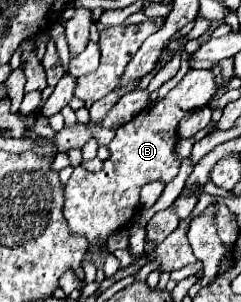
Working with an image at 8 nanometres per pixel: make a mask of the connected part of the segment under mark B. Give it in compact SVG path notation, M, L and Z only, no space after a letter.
M188 70L180 84L168 92L164 100L146 108L134 120L115 131L110 142L110 158L104 162L100 172L88 172L82 166L76 166L68 184L66 184L66 206L64 218L72 234L88 238L86 256L92 258L96 268L102 268L104 258L110 254L106 240L112 232L126 226L138 210L138 198L144 184L162 180L170 182L180 168L176 156L176 128L182 116L190 110L204 108L216 94L216 76L212 70Z

